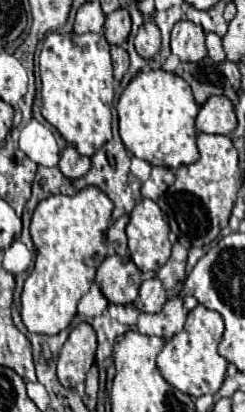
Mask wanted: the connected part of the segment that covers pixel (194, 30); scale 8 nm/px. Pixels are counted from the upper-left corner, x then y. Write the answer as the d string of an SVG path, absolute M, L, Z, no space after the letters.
M178 21L172 29L172 53L182 63L194 63L206 57L206 39L200 25Z

